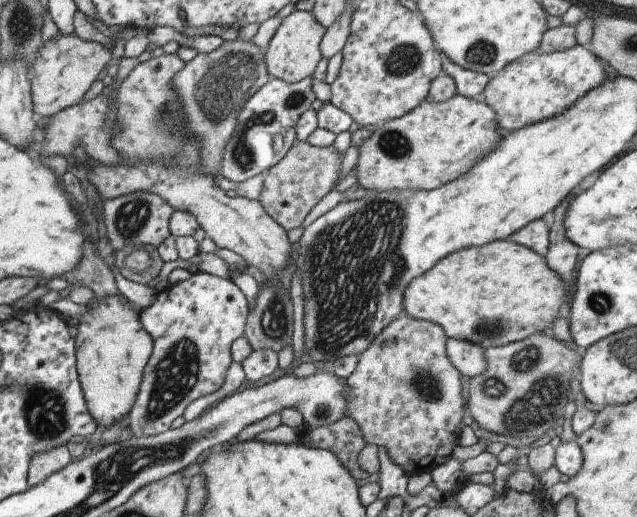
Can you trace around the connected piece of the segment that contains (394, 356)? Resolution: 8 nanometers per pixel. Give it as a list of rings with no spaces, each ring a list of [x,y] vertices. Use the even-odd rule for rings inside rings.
[[[398,314],[358,356],[354,372],[345,380],[347,414],[354,420],[362,441],[384,448],[390,462],[402,469],[407,477],[430,473],[446,461],[457,446],[460,424],[464,416],[465,398],[458,370],[446,357],[447,337],[442,328],[429,321],[420,321]]]

